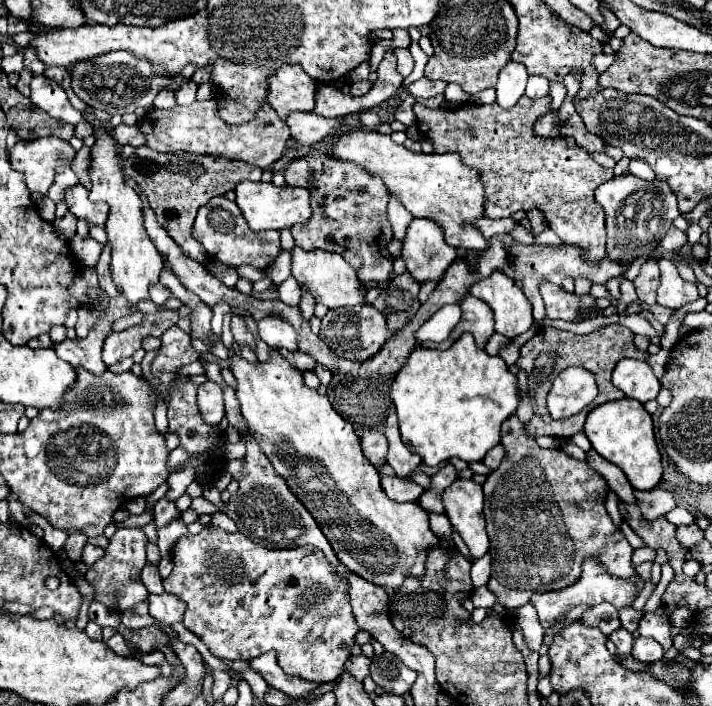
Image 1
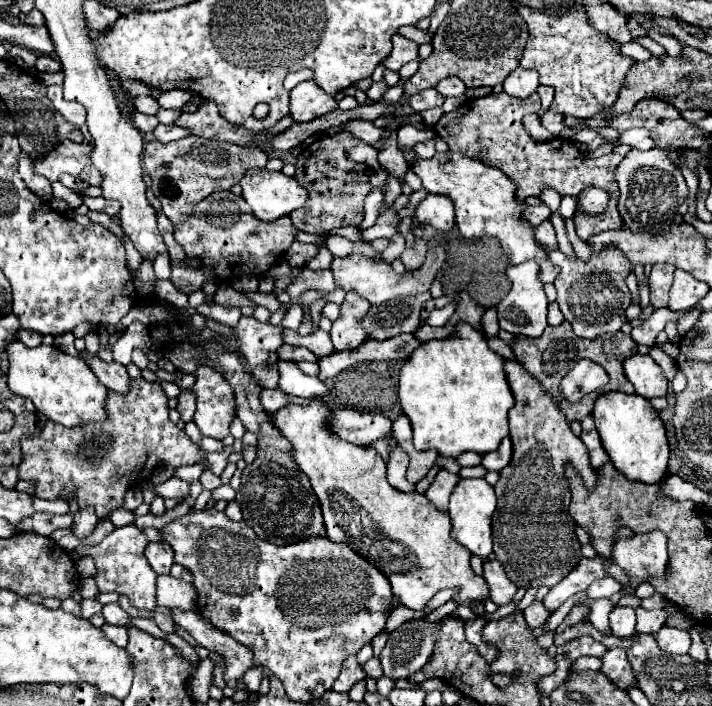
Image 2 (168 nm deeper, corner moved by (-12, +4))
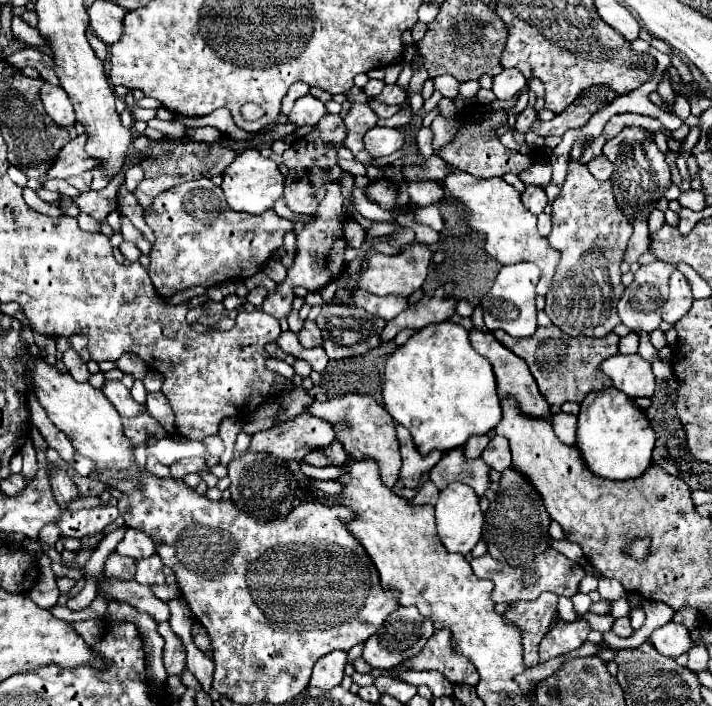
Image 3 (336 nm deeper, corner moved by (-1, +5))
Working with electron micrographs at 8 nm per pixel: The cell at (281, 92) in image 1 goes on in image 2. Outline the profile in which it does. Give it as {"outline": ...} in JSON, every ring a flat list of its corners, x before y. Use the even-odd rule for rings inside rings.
{"outline":[[314,80,300,82,290,94,290,114,294,122,310,122,338,108,338,102,326,94]]}

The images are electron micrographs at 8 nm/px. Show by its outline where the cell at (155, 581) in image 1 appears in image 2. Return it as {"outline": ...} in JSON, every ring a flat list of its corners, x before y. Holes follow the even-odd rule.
{"outline":[[150,542,144,548,144,556,148,556,148,564,156,574,170,574,170,566,174,564,172,548,166,542]]}

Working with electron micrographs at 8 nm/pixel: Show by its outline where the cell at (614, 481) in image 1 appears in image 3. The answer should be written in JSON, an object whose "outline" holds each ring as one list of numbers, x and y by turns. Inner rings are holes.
{"outline":[[557,413,553,419,553,429,557,433,557,437,567,443,569,447,577,445,577,417,575,415,565,415,565,413]]}

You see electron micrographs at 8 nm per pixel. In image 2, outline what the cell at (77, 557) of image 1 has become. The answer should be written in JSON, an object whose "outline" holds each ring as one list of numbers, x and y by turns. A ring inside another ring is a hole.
{"outline":[[82,508,74,514,74,524,72,524,72,530,78,538,86,538,94,532,98,524,98,516,96,512,92,512,92,508]]}

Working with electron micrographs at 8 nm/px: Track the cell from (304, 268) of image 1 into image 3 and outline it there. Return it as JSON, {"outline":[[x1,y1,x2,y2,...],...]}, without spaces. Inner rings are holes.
{"outline":[[411,243,407,249,399,251,397,255,385,255,385,253,375,253,367,261,365,271,361,273,359,279,359,289,371,291,373,295,403,295,409,297,413,291,421,289,423,281,427,279,427,269,431,263,431,251,423,243]]}

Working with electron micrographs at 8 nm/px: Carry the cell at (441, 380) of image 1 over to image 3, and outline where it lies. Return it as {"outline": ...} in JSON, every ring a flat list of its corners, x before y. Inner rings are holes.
{"outline":[[451,321,423,327,405,345,395,349,385,363,383,403,391,417,409,429,421,455,429,453,431,449,449,451,463,447,469,437,489,435,501,421,501,405,495,393,495,375,491,363,471,347,469,333]]}

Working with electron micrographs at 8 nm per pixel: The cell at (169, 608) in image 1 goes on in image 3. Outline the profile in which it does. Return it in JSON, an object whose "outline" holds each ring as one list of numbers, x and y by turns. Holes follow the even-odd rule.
{"outline":[[153,555,149,559,137,561,137,575,135,581,141,585,165,585,165,575,163,575,163,563,159,555]]}

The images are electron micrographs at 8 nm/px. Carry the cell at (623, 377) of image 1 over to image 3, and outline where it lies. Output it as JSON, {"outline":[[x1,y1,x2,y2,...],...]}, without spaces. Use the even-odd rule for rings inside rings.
{"outline":[[615,355,601,365,603,373,613,379,613,385,627,397,653,397,655,375,649,361,641,355]]}

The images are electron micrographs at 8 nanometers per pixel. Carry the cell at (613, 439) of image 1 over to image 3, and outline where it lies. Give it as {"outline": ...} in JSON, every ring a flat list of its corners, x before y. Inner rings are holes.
{"outline":[[615,387,589,393,581,401,577,419,577,449,595,475,613,481,627,481,639,479,647,471,655,447,655,431,643,409,639,409,625,393]]}

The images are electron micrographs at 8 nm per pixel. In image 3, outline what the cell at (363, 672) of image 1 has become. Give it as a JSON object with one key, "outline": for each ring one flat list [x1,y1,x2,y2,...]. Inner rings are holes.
{"outline":[[337,649,331,651,329,655,321,657,315,667,313,667,313,675,311,675,311,685,319,687,319,689,333,689,337,685,341,685,343,679,343,667,347,663,347,653]]}

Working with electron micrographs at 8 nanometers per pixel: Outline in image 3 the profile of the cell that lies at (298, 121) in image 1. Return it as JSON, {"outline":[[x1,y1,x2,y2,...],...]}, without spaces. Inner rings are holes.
{"outline":[[373,127,363,137,365,149,373,159,381,159,391,155,393,151,401,149,405,143,405,135,401,129,389,129,389,127]]}

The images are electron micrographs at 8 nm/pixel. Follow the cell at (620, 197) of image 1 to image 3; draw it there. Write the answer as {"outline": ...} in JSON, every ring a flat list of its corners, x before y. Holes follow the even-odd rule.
{"outline":[[625,127,617,137,613,137,611,141,605,143,603,153,613,163,611,185,613,185,617,209,629,219,629,223,633,227,633,234,629,239,623,258,625,263,631,265,649,249,647,219,649,219,651,211,655,209,657,201,671,187,671,173,669,173,669,165,665,161,665,155,657,149,655,143,645,139,645,133,641,127]]}

